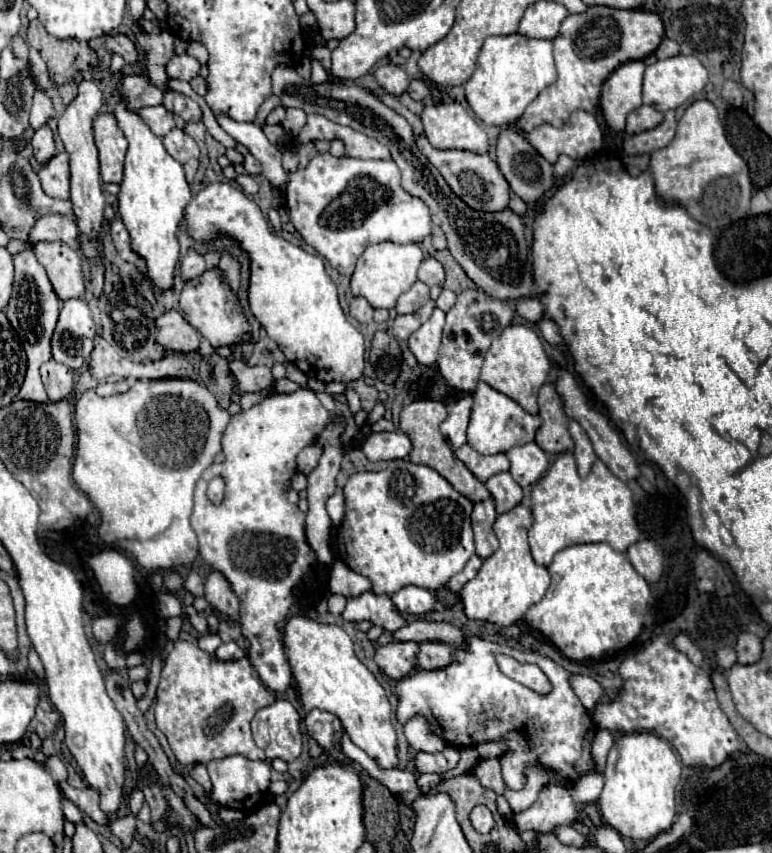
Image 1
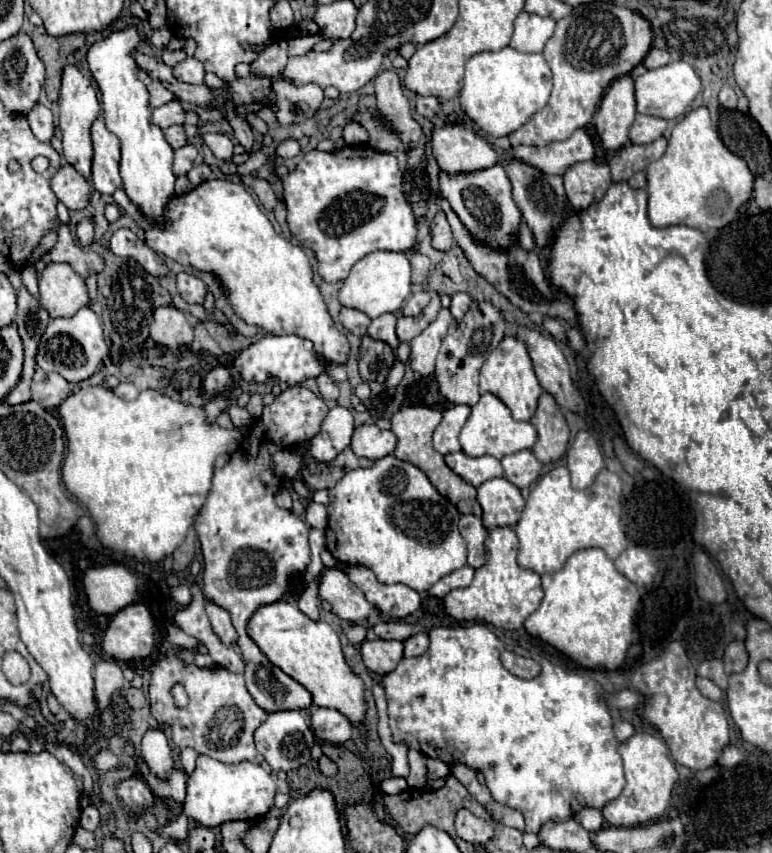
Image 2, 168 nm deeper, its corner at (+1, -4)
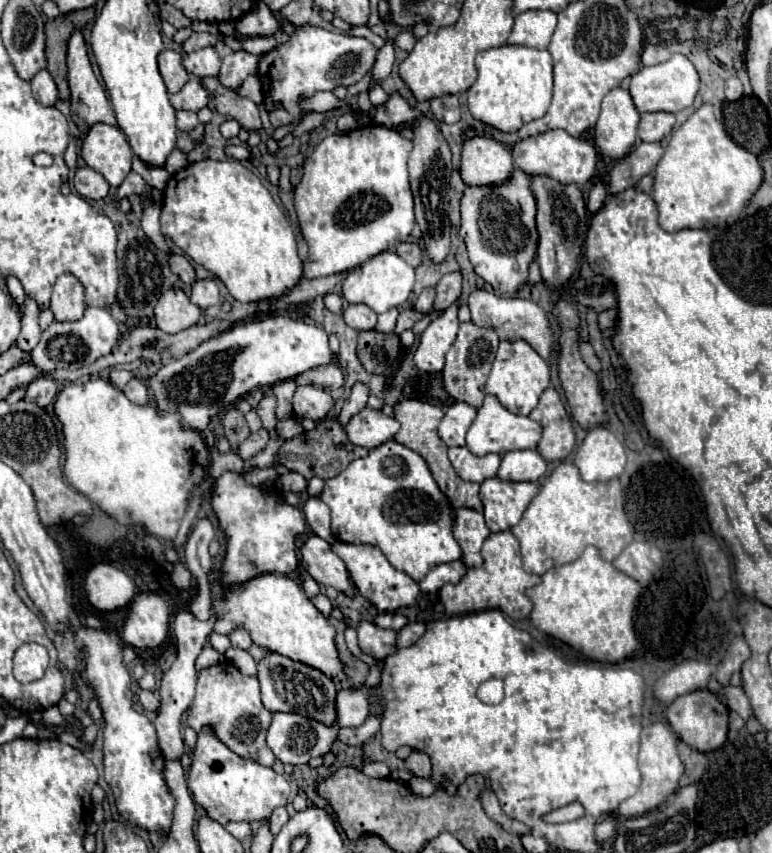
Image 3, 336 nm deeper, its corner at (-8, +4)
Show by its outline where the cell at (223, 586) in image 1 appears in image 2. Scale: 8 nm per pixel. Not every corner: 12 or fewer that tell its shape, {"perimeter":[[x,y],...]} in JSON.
{"perimeter":[[205,602],[213,632],[225,646],[237,642],[229,612]]}

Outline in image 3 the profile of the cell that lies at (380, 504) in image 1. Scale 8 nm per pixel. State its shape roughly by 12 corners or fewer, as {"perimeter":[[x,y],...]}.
{"perimeter":[[388,440],[326,480],[340,542],[420,582],[462,558],[426,460]]}

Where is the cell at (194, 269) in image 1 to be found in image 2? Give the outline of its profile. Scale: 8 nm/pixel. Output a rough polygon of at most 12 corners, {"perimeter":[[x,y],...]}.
{"perimeter":[[181,272],[177,288],[189,304],[203,304],[207,288],[197,276]]}

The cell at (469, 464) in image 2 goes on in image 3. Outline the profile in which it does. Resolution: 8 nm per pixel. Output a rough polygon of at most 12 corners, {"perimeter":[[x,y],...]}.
{"perimeter":[[450,448],[454,470],[470,482],[498,474],[502,456]]}

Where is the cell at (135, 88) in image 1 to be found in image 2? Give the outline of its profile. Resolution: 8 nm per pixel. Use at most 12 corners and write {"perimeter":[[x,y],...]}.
{"perimeter":[[139,70],[139,80],[149,88],[151,108],[163,106],[173,100],[161,82]]}

